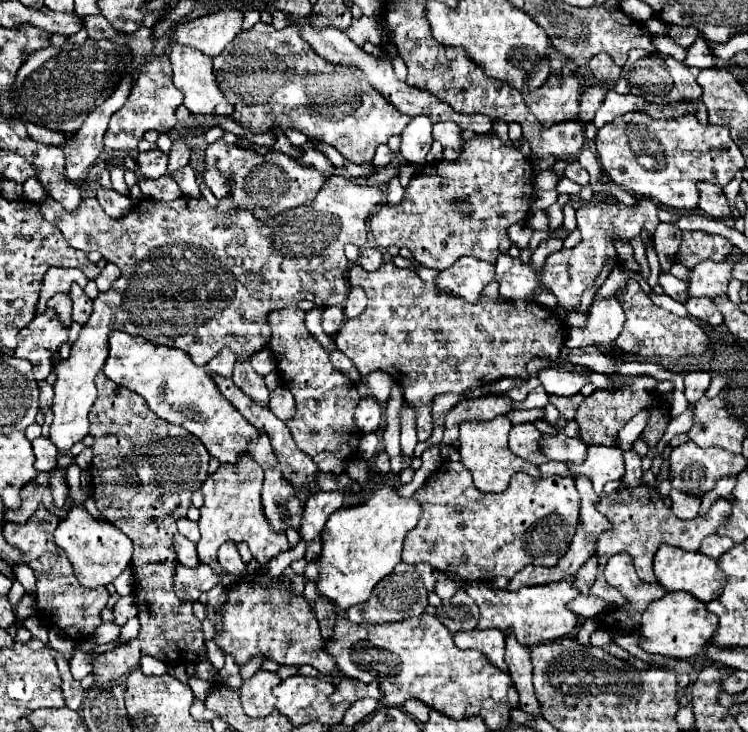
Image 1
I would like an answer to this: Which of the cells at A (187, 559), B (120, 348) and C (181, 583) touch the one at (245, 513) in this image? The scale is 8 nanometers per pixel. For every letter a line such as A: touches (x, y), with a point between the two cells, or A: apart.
A: touches (197, 553)
B: touches (234, 463)
C: touches (210, 569)

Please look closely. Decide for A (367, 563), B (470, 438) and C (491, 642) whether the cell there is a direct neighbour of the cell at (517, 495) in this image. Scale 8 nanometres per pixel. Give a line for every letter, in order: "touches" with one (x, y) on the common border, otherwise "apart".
A: touches (412, 528)
B: touches (495, 492)
C: apart

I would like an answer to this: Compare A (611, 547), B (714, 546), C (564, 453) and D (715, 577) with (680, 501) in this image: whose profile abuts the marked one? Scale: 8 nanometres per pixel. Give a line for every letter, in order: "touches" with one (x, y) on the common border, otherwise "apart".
A: touches (681, 518)
B: apart
C: apart
D: apart

